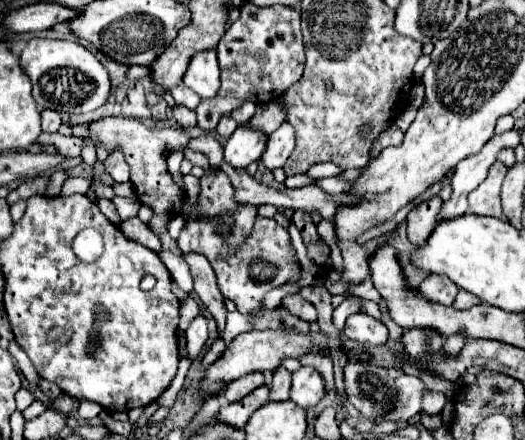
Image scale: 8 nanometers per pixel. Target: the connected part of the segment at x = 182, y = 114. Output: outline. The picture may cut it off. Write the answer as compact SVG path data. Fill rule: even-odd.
M178 104L173 107L172 111L173 118L177 120L177 123L181 128L192 128L197 125L196 114L194 111Z

